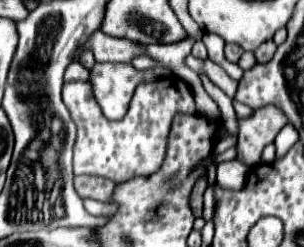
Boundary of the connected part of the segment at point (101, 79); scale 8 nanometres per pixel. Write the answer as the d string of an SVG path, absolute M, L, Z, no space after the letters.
M96 63L90 71L90 83L102 113L116 121L126 115L138 83L169 75L171 72L163 66L154 67L152 71L138 71L130 63Z

